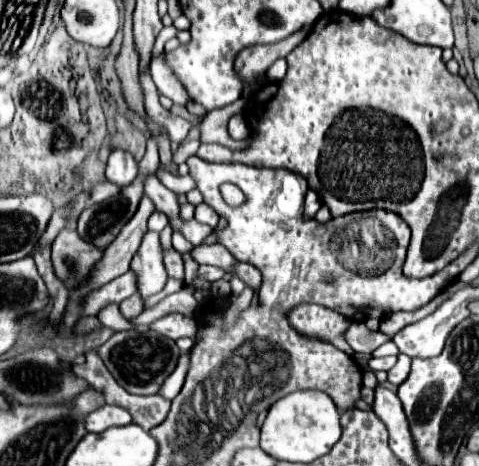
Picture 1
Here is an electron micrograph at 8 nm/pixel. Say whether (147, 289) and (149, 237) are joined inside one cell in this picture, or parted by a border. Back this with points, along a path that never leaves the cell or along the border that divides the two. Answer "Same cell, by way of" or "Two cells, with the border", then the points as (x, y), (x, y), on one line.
Same cell, by way of (154, 273)

